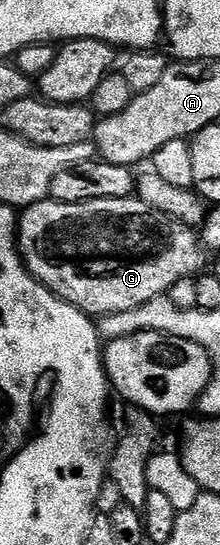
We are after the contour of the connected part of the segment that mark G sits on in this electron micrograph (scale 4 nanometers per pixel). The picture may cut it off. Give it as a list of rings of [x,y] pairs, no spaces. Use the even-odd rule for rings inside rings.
[[[134,195],[88,203],[37,201],[21,210],[16,236],[27,271],[59,299],[94,319],[165,297],[172,283],[197,278],[204,269],[199,234]]]

